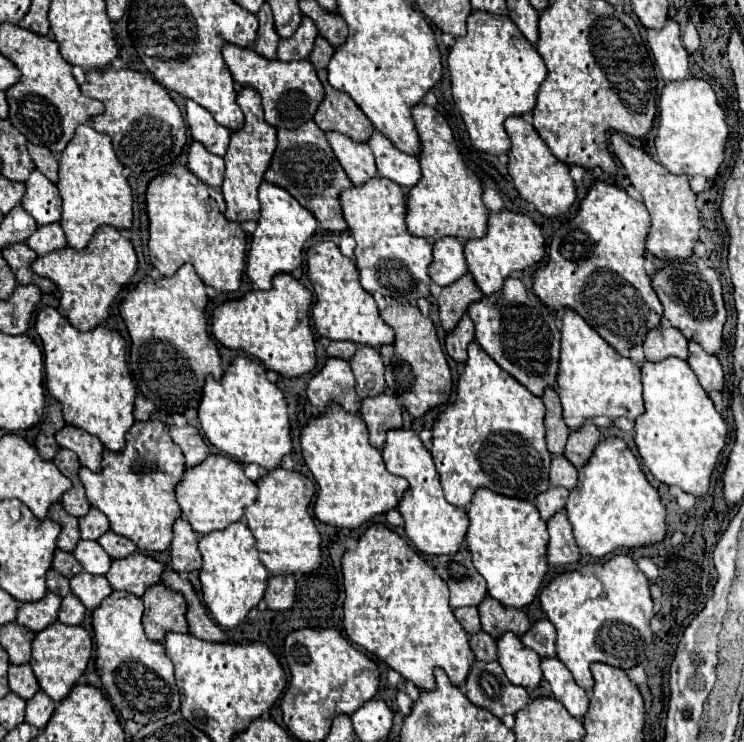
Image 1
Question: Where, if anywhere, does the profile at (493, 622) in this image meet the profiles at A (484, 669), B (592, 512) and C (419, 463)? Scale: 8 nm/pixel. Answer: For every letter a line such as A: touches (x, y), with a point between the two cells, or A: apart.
A: apart
B: apart
C: apart

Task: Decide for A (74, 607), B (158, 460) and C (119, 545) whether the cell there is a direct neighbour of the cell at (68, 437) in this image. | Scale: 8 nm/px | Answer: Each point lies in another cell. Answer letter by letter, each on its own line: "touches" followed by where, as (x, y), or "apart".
A: apart
B: touches (101, 465)
C: apart

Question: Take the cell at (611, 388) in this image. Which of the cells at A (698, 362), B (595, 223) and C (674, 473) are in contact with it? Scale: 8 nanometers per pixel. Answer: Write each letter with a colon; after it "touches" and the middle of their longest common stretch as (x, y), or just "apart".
A: apart
B: touches (593, 328)
C: touches (642, 393)

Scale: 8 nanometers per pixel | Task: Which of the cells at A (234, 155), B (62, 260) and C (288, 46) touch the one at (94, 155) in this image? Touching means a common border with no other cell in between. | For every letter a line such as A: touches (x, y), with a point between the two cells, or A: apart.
A: apart
B: touches (93, 237)
C: apart

